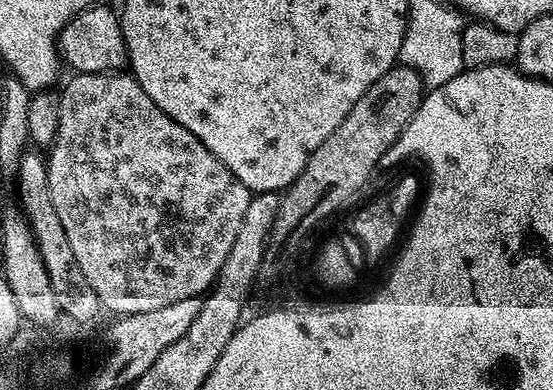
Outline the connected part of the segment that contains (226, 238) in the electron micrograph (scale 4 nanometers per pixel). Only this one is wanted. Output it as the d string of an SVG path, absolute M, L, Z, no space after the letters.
M77 73L69 76L71 79L67 81L66 88L60 91L60 123L56 131L54 143L48 147L48 158L46 159L46 172L48 173L48 193L52 193L52 206L56 209L56 214L60 216L60 221L64 224L64 233L68 233L68 242L72 244L72 253L76 257L80 270L84 272L84 278L88 280L88 285L92 285L92 289L96 289L96 297L99 304L103 308L106 307L110 311L115 311L115 316L131 315L132 313L148 313L152 309L160 309L163 305L176 305L176 301L184 301L185 299L197 299L205 296L210 288L214 286L220 269L224 265L224 261L228 257L228 253L232 249L232 245L236 241L236 233L240 233L240 221L244 221L244 213L248 210L248 205L252 198L251 191L244 186L232 172L230 172L224 164L219 161L214 154L209 151L206 146L198 140L192 133L188 133L188 129L184 129L184 125L180 125L176 121L172 121L172 117L168 117L168 113L164 113L156 105L156 101L152 101L152 97L148 97L148 93L144 93L141 85L134 80L133 75L129 73L88 73L80 75Z

